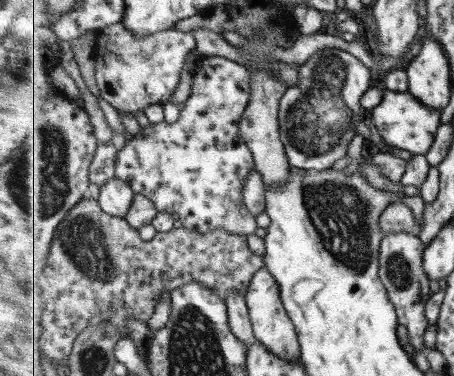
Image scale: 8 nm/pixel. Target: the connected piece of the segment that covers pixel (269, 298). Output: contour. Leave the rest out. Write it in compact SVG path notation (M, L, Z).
M266 266L255 273L251 286L245 294L245 299L257 341L265 344L267 348L271 348L275 354L285 360L301 360L298 331L283 305L279 282Z

